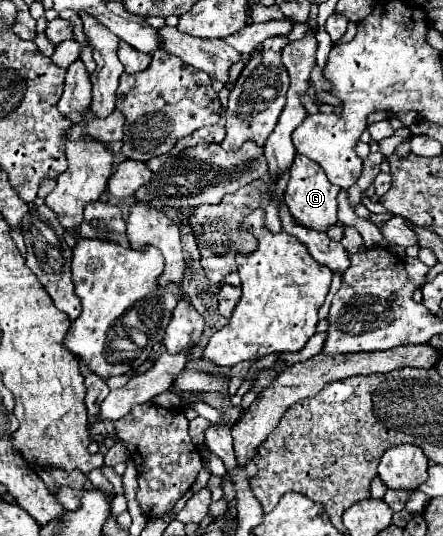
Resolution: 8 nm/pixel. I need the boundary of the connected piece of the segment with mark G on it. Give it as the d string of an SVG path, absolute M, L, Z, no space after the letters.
M296 155L292 169L290 169L290 181L288 181L288 189L284 195L286 207L292 215L292 219L296 221L296 225L308 227L308 229L316 229L316 231L328 231L332 225L336 225L338 217L338 209L336 209L336 195L338 195L338 187L332 185L326 177L326 173L322 173L322 167L316 165L314 161L310 161L304 155Z

